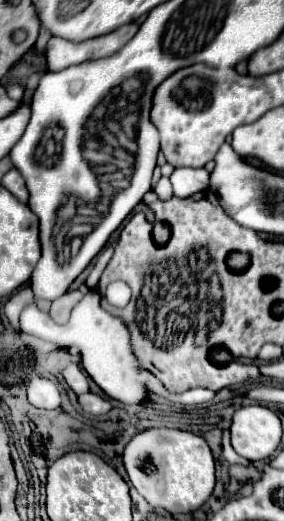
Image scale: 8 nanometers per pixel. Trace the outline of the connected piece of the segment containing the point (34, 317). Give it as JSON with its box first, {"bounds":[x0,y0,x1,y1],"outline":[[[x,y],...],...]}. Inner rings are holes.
{"bounds":[21,292,149,405],"outline":[[[96,292],[88,298],[88,305],[78,306],[78,312],[72,312],[70,323],[67,325],[57,325],[47,313],[39,313],[35,305],[29,305],[21,313],[21,331],[41,337],[45,341],[53,341],[57,347],[79,347],[81,357],[83,357],[83,367],[91,375],[91,379],[113,399],[127,403],[127,405],[141,405],[149,397],[149,391],[145,383],[139,381],[139,361],[133,355],[131,349],[131,335],[125,325],[125,321],[117,315],[107,313],[100,305],[100,295]],[[88,306],[88,311],[86,311]]]}

